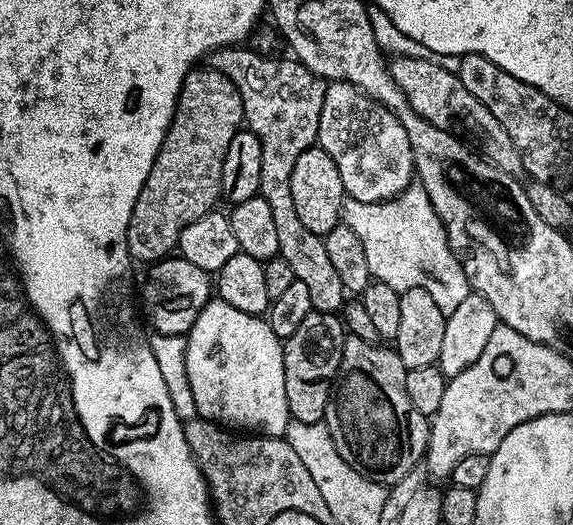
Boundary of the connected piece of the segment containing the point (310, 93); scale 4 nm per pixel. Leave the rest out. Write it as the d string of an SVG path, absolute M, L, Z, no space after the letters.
M242 44L222 46L208 56L211 70L224 72L242 97L245 125L260 140L262 153L261 197L268 200L272 217L276 219L276 232L280 235L278 253L292 267L294 281L305 284L315 310L338 314L348 301L344 280L336 276L336 267L328 256L323 235L308 232L296 212L292 201L290 177L302 153L315 145L320 128L320 108L324 108L327 83L304 65L281 66L274 58L265 58L254 50L245 50Z

